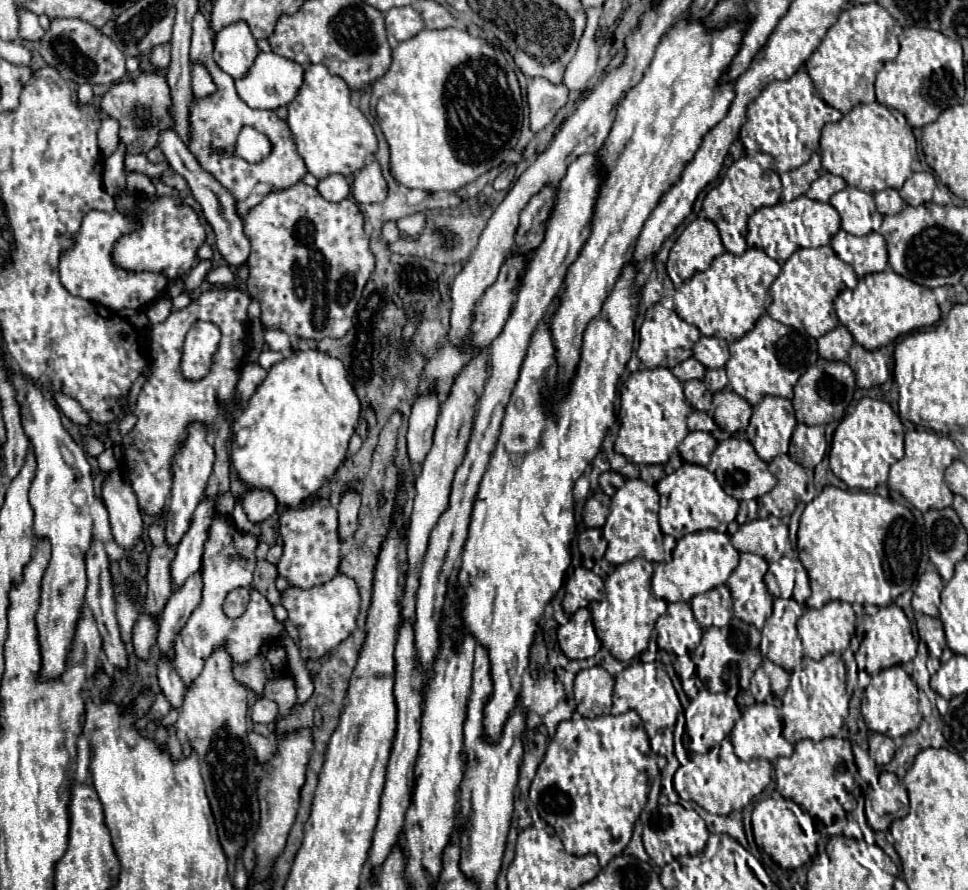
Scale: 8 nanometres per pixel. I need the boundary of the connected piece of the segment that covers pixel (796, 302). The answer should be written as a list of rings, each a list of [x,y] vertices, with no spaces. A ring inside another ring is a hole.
[[[831,246],[819,248],[799,248],[783,264],[779,278],[769,288],[771,304],[767,308],[769,316],[785,326],[807,330],[813,338],[819,338],[839,326],[839,320],[833,310],[833,300],[843,288],[857,286],[857,276],[853,268],[841,262]]]

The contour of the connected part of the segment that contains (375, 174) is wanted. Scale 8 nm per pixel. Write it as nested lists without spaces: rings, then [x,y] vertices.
[[[377,160],[369,162],[355,174],[351,194],[359,204],[373,204],[373,202],[385,200],[387,184],[385,184],[385,178],[381,174]]]

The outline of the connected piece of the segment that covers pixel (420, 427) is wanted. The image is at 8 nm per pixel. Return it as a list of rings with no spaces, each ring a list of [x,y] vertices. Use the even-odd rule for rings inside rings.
[[[433,394],[415,398],[409,418],[407,452],[409,452],[409,460],[419,466],[423,464],[427,452],[431,450],[437,416],[439,416],[439,402],[435,400]]]

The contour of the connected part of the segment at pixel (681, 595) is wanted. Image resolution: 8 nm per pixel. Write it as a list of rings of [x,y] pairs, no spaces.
[[[693,532],[677,540],[671,564],[657,564],[653,572],[653,592],[665,602],[689,602],[697,594],[705,594],[727,582],[739,562],[739,552],[733,548],[728,533]]]

